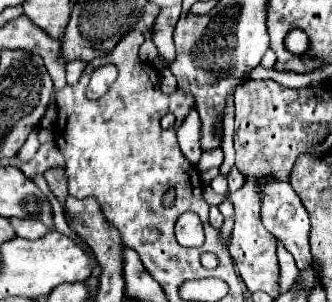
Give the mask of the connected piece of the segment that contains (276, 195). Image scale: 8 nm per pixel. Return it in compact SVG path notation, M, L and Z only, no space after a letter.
M264 179L264 183L258 183L258 189L260 189L260 197L262 197L264 227L284 243L284 247L292 253L298 271L302 273L312 263L312 255L310 255L310 247L308 247L310 217L308 217L304 205L302 205L302 201L298 199L298 195L294 193L294 189L286 181Z

